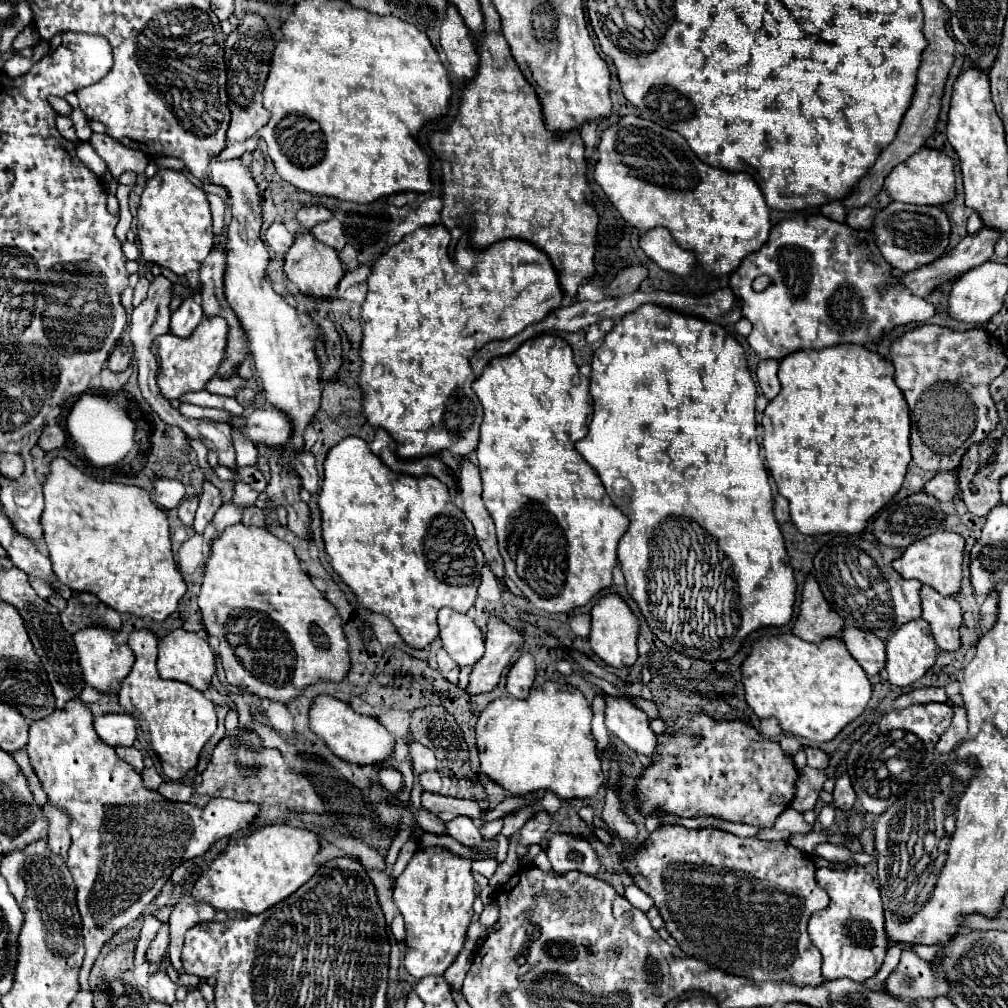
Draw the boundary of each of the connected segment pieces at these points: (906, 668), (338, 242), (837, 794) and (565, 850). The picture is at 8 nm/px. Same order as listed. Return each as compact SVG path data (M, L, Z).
M924 618L902 624L886 640L886 672L896 686L908 686L924 676L936 660L936 642Z
M332 218L332 220L328 220L328 222L316 224L310 232L312 232L320 242L332 246L332 248L338 250L338 252L346 246L346 238L344 238L344 232L342 232L342 224L340 224L336 218Z
M842 774L842 776L836 778L836 786L834 786L832 796L834 796L834 806L840 808L840 810L850 810L854 806L856 794L852 790L848 774Z
M552 834L546 848L554 872L564 874L578 870L590 876L596 876L600 870L600 858L586 836L580 834Z

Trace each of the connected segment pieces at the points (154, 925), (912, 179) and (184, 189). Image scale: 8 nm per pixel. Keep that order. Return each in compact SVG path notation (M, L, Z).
M152 914L144 916L142 930L140 930L140 938L138 938L138 944L136 944L136 958L134 958L136 964L142 964L144 962L144 954L148 950L150 942L156 938L160 926L162 926L162 922L156 916L152 916Z
M922 148L912 154L906 162L898 164L884 180L884 190L890 200L906 202L906 204L930 204L938 206L950 202L954 198L954 162L944 152Z
M160 168L148 178L142 192L138 206L138 238L146 262L160 264L178 276L198 270L214 244L212 212L206 192L192 184L182 172Z

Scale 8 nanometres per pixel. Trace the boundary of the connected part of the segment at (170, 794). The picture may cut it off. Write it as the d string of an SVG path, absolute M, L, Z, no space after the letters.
M162 782L158 792L168 800L176 800L176 802L188 802L192 796L192 788L184 782Z

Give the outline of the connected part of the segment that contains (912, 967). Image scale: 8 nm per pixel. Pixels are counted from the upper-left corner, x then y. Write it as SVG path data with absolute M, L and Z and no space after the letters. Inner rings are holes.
M904 950L900 964L886 980L886 988L894 996L906 1000L934 1000L948 994L944 976L936 976L930 962L920 960L912 950Z

